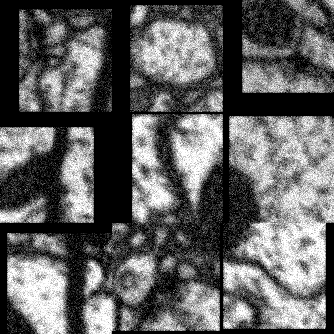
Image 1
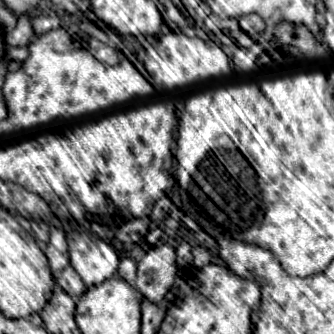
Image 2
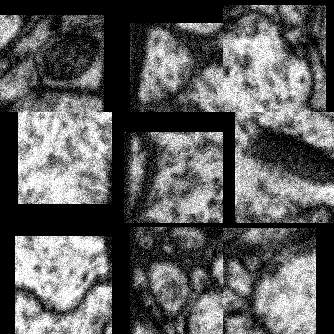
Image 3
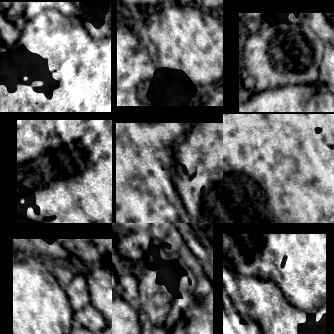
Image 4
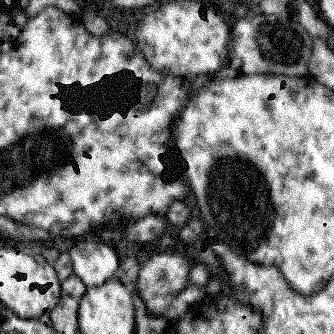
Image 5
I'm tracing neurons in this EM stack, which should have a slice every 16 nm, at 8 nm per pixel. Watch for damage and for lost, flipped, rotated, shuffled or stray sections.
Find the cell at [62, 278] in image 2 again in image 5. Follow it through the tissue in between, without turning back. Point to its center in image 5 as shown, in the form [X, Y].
[74, 286]

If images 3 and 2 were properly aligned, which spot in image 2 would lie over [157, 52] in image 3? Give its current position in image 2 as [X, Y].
[181, 62]

